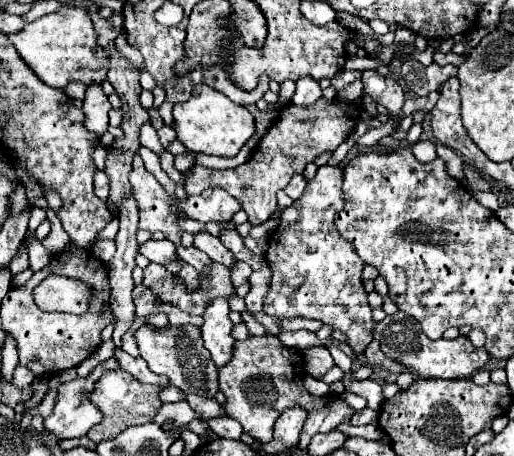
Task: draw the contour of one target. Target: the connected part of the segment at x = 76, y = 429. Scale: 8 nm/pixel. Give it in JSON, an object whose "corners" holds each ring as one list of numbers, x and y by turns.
{"corners":[[110,358,96,366,88,376,76,376,72,382,68,382,68,394,60,394,52,414,44,418,46,430,62,440,86,436,92,426,102,422,102,412,90,402,90,392,94,392,94,384,104,374,104,370,114,368,118,368,118,362,116,358]]}

